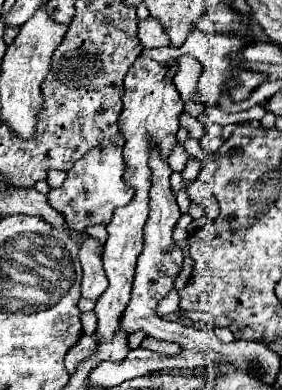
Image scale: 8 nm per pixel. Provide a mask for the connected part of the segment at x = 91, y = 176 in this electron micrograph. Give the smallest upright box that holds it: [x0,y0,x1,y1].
[47,146,133,232]

